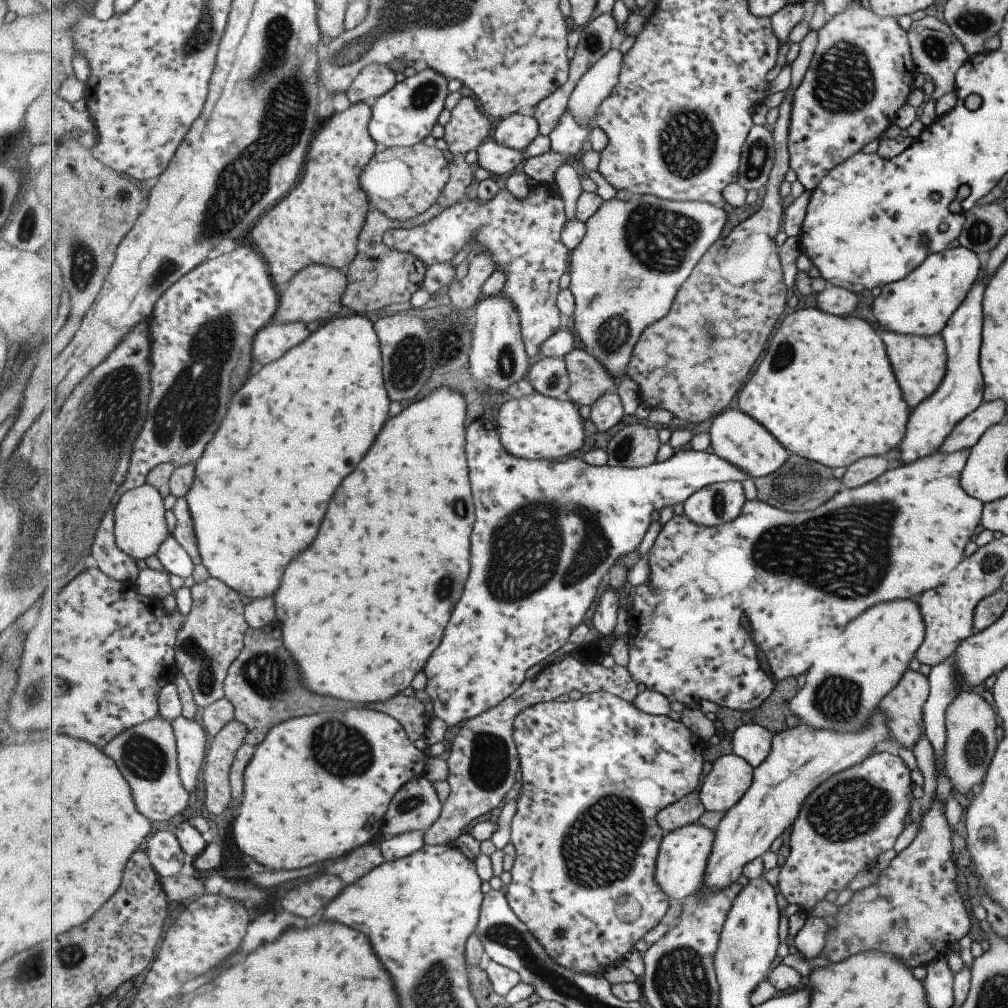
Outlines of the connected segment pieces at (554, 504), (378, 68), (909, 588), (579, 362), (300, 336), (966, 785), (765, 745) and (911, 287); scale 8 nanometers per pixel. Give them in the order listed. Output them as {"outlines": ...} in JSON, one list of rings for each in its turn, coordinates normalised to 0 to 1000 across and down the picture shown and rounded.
{"outlines":[[[[479,414],[464,424],[463,450],[473,506],[469,565],[463,585],[449,607],[449,617],[445,617],[438,641],[421,665],[425,673],[422,685],[430,698],[430,707],[443,721],[463,716],[497,699],[517,684],[527,661],[539,657],[565,637],[568,627],[582,613],[598,571],[604,570],[612,556],[634,544],[657,504],[679,500],[701,482],[745,475],[739,466],[711,450],[686,444],[670,448],[660,458],[635,464],[586,462],[570,452],[547,457],[521,456],[501,446],[493,424]]],[[[380,63],[364,65],[346,87],[344,94],[347,102],[352,104],[366,97],[377,99],[394,85],[392,73],[386,65]]],[[[930,446],[927,450],[910,454],[902,460],[886,460],[866,478],[846,485],[837,484],[817,500],[803,507],[787,509],[749,495],[740,498],[735,513],[731,516],[717,520],[717,522],[709,522],[709,524],[699,524],[699,522],[686,518],[680,512],[680,508],[676,512],[668,512],[657,523],[642,550],[644,560],[646,560],[644,577],[627,584],[627,589],[630,591],[628,609],[632,609],[634,629],[636,629],[636,631],[628,631],[628,635],[624,637],[626,659],[622,663],[628,674],[633,679],[638,678],[641,684],[658,688],[666,697],[680,698],[681,702],[688,701],[700,694],[713,701],[722,701],[726,704],[747,704],[747,702],[756,700],[759,694],[766,691],[775,675],[779,675],[783,671],[793,671],[803,665],[805,653],[807,653],[807,643],[811,637],[814,637],[814,633],[818,633],[818,625],[820,625],[822,617],[832,615],[834,617],[832,621],[836,625],[836,621],[842,615],[846,615],[858,603],[864,603],[870,597],[907,595],[916,587],[938,579],[943,567],[955,556],[955,545],[967,528],[967,523],[972,520],[974,499],[959,492],[951,482],[953,466],[956,464],[959,452],[960,446],[949,446],[949,448],[941,450]]],[[[568,347],[561,355],[561,361],[566,379],[563,395],[574,404],[588,404],[594,395],[611,386],[610,375],[583,348]]],[[[289,319],[289,320],[270,320],[263,326],[260,326],[258,330],[254,332],[252,340],[248,346],[250,349],[251,357],[255,358],[261,364],[263,362],[270,361],[287,350],[293,343],[299,342],[307,333],[309,333],[307,325],[301,319]]],[[[955,685],[949,688],[949,690],[945,692],[942,700],[939,700],[937,707],[938,714],[938,742],[936,742],[936,766],[938,770],[943,776],[944,784],[956,789],[965,782],[965,780],[971,780],[975,775],[975,770],[981,761],[981,756],[985,751],[987,745],[987,704],[975,694],[973,690],[966,688],[962,685]]],[[[754,718],[735,720],[727,729],[727,748],[751,762],[765,750],[767,734],[768,728]]],[[[952,243],[922,252],[898,276],[874,285],[872,294],[866,298],[864,310],[878,329],[898,333],[933,332],[941,313],[953,302],[973,271],[973,262],[974,257]]]]}

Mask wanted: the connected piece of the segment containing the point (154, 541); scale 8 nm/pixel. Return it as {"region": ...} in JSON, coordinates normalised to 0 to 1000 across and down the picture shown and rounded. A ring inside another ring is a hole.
{"region":[[[145,479],[143,482],[128,486],[118,500],[112,503],[114,508],[114,533],[115,540],[135,556],[146,556],[156,551],[160,540],[170,532],[168,522],[164,516],[163,492],[159,490],[154,482]]]}

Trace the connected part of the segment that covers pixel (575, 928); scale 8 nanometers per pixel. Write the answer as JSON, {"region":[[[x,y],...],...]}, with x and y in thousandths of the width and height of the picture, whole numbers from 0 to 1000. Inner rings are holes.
{"region":[[[597,686],[580,688],[574,694],[563,696],[539,696],[519,704],[510,717],[510,732],[516,749],[518,782],[513,792],[513,807],[508,814],[508,836],[512,843],[512,855],[507,864],[508,874],[501,882],[505,898],[525,921],[530,931],[541,938],[543,946],[557,956],[574,966],[596,966],[604,959],[617,956],[619,949],[626,945],[630,937],[646,925],[662,907],[666,891],[658,885],[651,873],[651,858],[655,850],[656,837],[661,828],[652,816],[652,810],[668,798],[675,796],[685,787],[691,785],[699,760],[699,740],[701,734],[693,732],[682,718],[670,716],[659,709],[644,709],[629,697],[622,696],[610,688]]]}

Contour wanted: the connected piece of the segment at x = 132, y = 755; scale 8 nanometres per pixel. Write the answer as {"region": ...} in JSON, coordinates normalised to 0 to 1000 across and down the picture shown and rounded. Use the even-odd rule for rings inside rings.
{"region":[[[160,710],[118,728],[103,746],[112,752],[130,780],[136,804],[151,813],[170,813],[188,800],[187,784],[178,770],[178,746],[172,718]]]}

